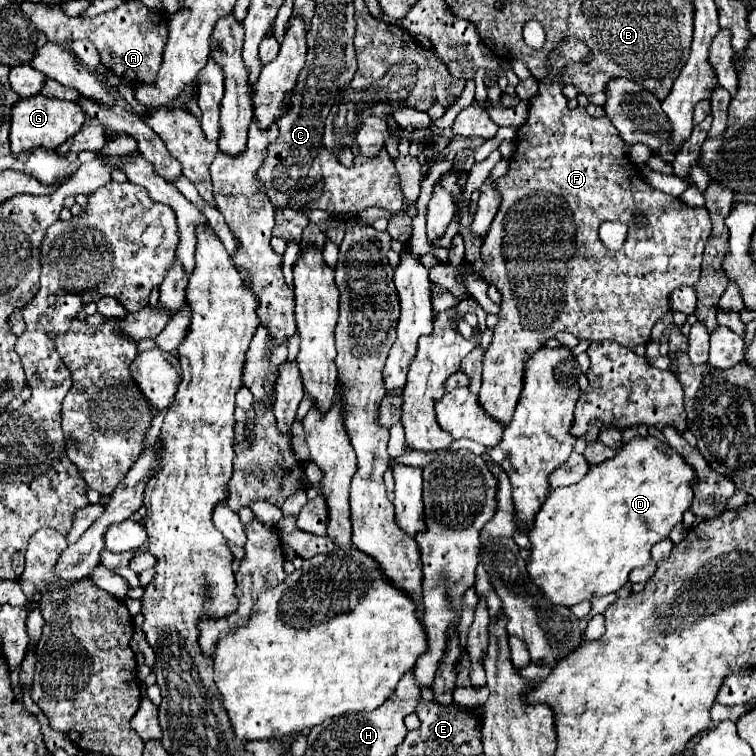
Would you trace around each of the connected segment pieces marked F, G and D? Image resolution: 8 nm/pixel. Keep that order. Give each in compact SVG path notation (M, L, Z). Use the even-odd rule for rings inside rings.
M564 38L560 40L560 48L556 48L556 52L552 52L550 60L548 60L548 80L542 80L538 82L538 94L530 98L530 106L528 106L528 118L526 122L518 128L518 136L516 136L516 154L514 158L510 160L510 168L508 172L498 178L498 192L502 194L502 204L498 208L498 214L494 216L492 224L490 224L490 230L484 238L484 244L482 244L482 260L484 260L484 270L482 270L482 278L488 282L488 284L494 284L504 300L500 304L500 322L496 324L494 328L494 338L492 338L492 344L488 346L486 354L484 354L484 370L482 370L482 388L480 388L480 394L478 394L478 400L480 400L480 406L488 412L488 416L492 414L492 418L496 418L500 424L508 424L508 420L512 420L512 412L516 410L516 400L520 396L520 390L522 390L522 384L524 384L524 360L528 360L536 350L542 348L542 344L550 338L554 338L556 332L572 332L578 340L588 340L588 342L600 342L600 340L614 340L618 344L622 344L624 348L634 348L638 344L646 344L650 340L650 330L652 326L670 310L670 294L674 288L678 286L692 286L698 282L700 278L700 264L702 264L702 252L704 252L704 246L706 246L706 240L710 236L710 216L708 216L708 210L702 206L702 208L692 208L688 204L684 204L680 198L676 196L670 196L670 194L664 194L660 190L654 190L652 186L648 186L644 182L644 178L640 178L640 172L638 172L638 178L636 178L636 168L634 164L626 158L624 154L624 140L618 136L616 128L610 124L610 120L606 116L602 118L592 118L586 110L572 110L568 108L568 100L566 96L562 94L562 86L564 82L560 82L560 72L564 68L564 64L568 62L590 62L590 48L582 42L582 40L576 40L576 38ZM636 214L642 214L648 218L648 226L646 228L634 228L632 218ZM608 220L616 220L616 222L624 222L632 228L628 228L628 236L626 236L626 242L620 250L608 250L604 244L600 244L600 238L598 238L598 228L602 222L608 222Z
M46 96L20 98L12 108L12 128L10 128L10 146L12 152L26 152L36 148L52 148L56 150L68 138L72 138L84 124L84 112L76 102L70 100L54 100Z
M652 436L624 444L614 458L592 466L580 482L556 488L548 494L528 532L532 542L526 566L528 578L552 606L570 608L584 600L618 592L636 566L646 566L650 562L652 546L668 538L670 530L682 522L682 514L692 502L694 478L696 472L668 444L660 444Z

